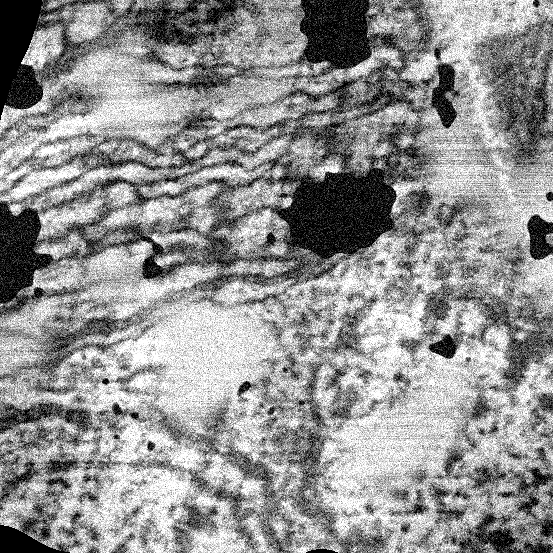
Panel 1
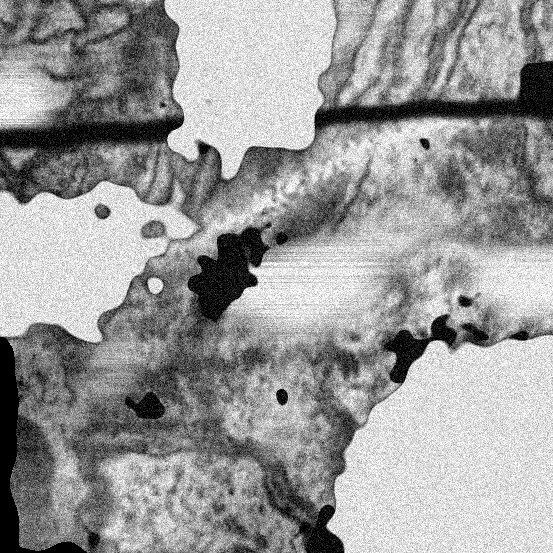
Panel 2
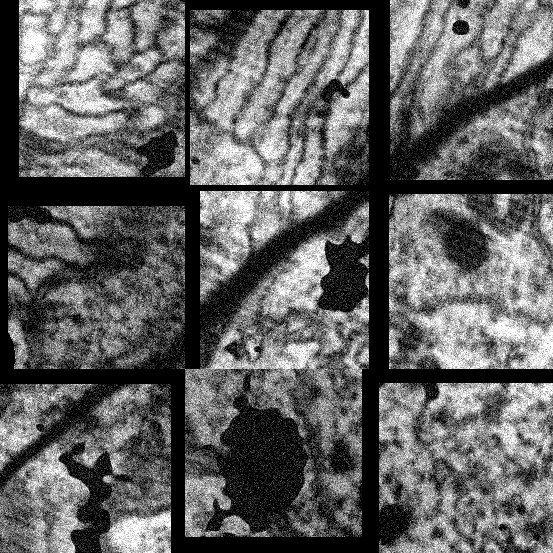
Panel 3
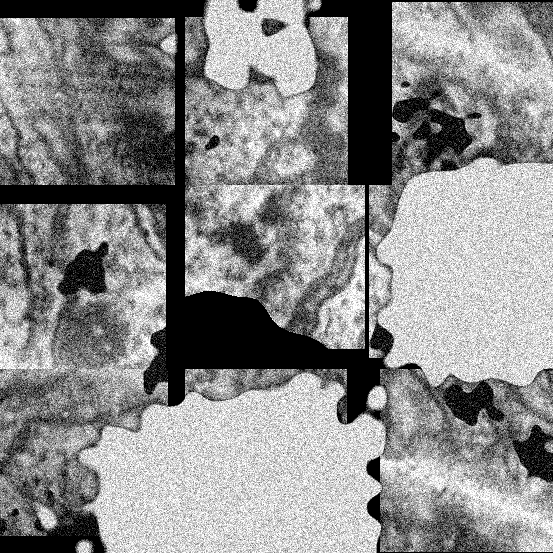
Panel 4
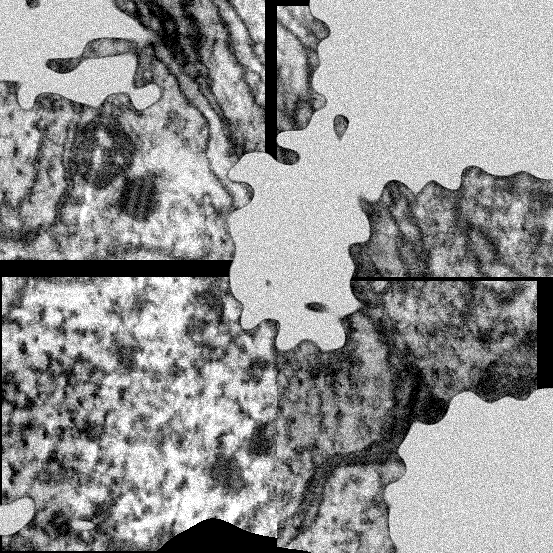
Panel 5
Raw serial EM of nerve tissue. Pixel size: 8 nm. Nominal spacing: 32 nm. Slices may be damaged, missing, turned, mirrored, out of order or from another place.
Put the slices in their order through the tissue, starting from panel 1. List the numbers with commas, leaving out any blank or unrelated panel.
1, 2, 4, 5, 3

